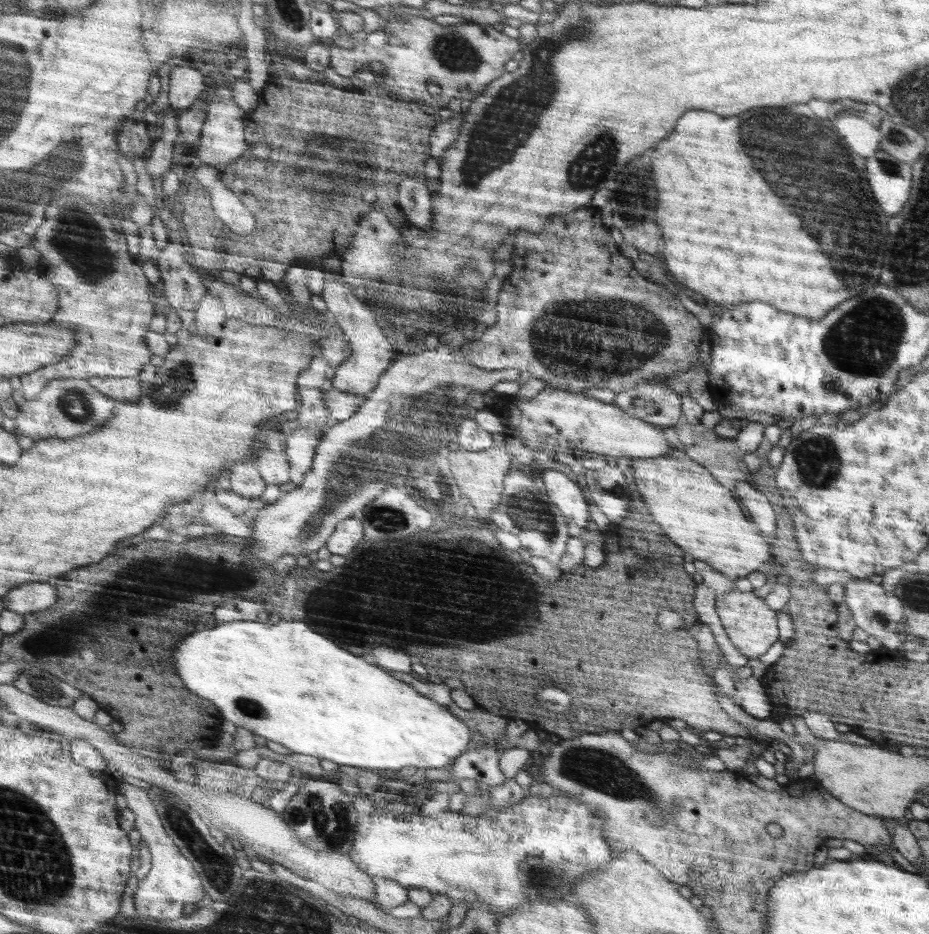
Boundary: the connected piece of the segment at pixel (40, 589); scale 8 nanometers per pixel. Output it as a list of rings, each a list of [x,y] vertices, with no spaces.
[[[32,582],[16,588],[3,598],[6,608],[28,614],[48,610],[58,602],[60,594],[52,582]]]

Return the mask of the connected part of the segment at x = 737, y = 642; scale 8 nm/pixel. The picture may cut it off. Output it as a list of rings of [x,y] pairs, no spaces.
[[[733,591],[715,600],[716,613],[719,616],[719,624],[722,624],[730,642],[746,657],[758,659],[764,654],[776,640],[778,640],[778,628],[776,628],[776,614],[774,609],[766,604],[763,598],[758,598],[751,592]]]

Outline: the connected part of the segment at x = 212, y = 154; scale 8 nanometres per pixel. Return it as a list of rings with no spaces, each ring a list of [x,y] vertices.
[[[215,97],[208,107],[209,119],[196,156],[214,167],[234,164],[248,148],[245,116],[236,99]]]

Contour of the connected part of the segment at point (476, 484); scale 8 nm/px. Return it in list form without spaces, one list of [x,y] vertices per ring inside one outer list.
[[[497,445],[480,452],[466,452],[459,448],[458,452],[450,452],[448,462],[460,492],[470,500],[470,504],[476,508],[475,512],[478,512],[480,518],[488,518],[490,512],[500,504],[500,494],[504,494],[502,480],[505,480],[510,472],[510,458],[506,450]]]

